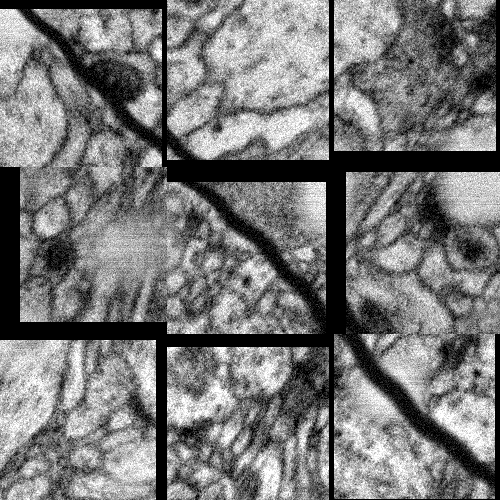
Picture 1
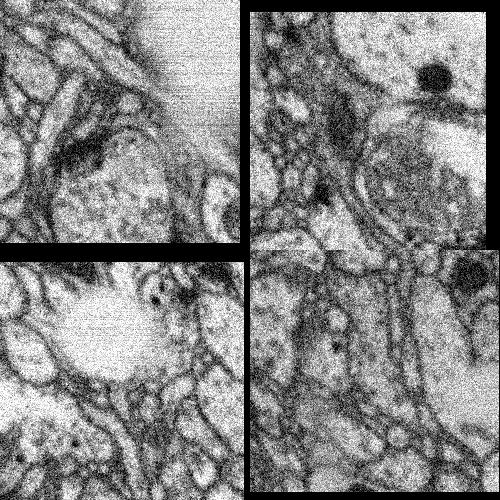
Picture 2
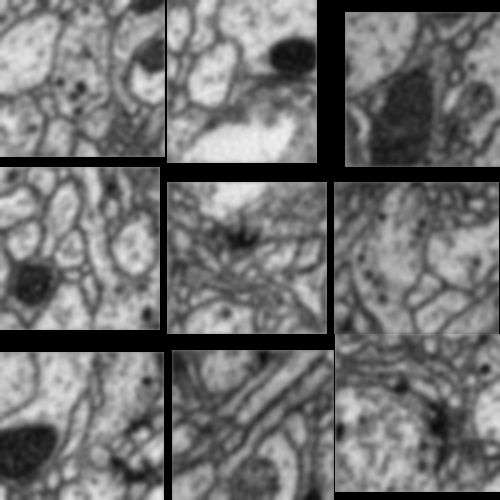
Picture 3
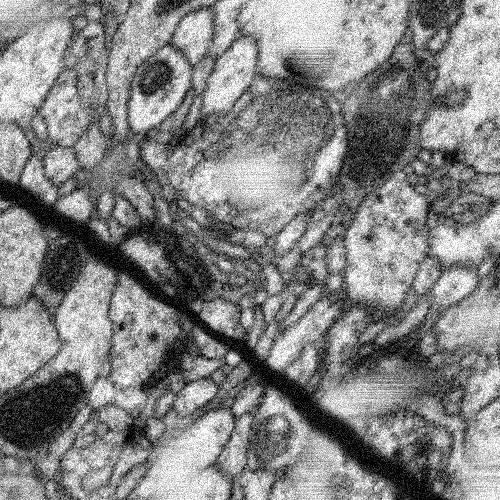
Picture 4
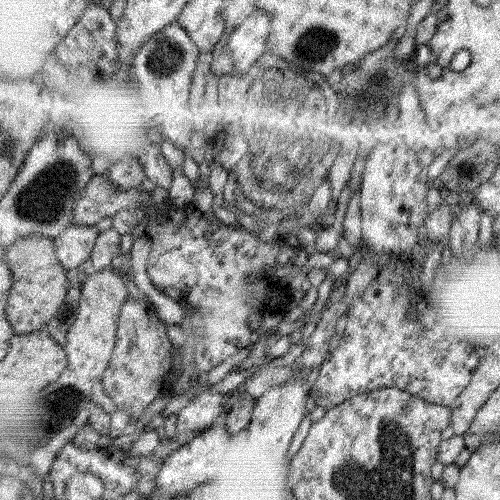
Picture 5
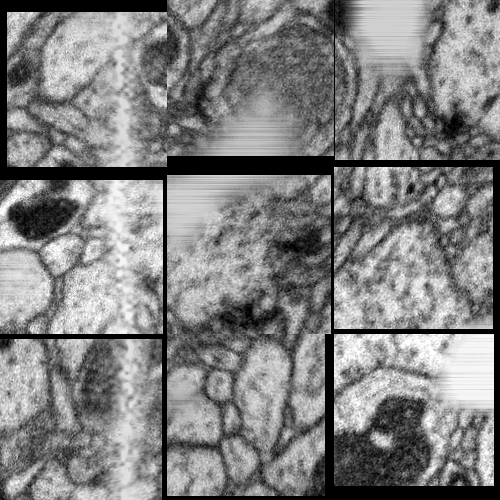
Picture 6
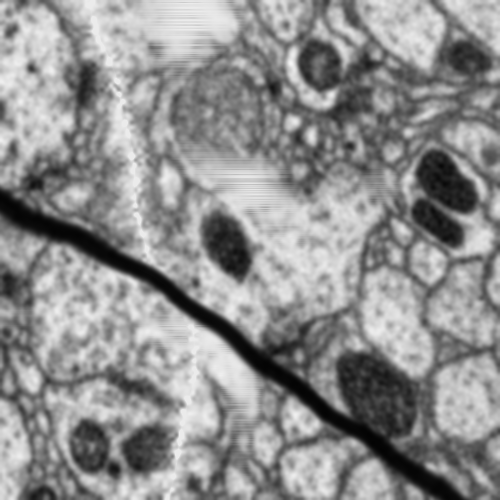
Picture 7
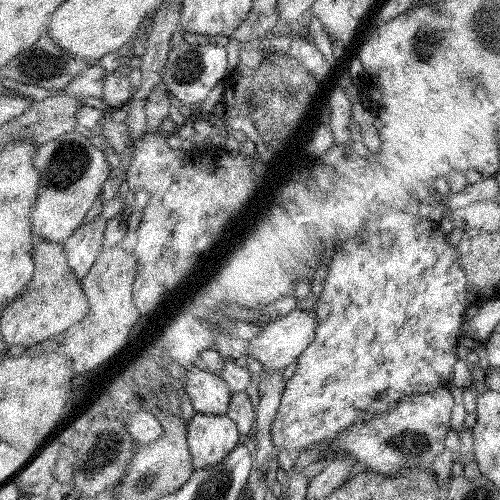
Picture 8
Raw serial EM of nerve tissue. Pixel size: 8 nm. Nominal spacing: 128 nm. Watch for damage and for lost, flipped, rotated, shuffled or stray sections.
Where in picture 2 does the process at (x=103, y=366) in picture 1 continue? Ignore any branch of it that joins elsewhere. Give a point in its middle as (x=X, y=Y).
(x=364, y=299)

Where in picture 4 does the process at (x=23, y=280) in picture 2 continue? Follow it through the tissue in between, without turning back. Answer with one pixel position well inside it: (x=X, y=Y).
(x=226, y=11)

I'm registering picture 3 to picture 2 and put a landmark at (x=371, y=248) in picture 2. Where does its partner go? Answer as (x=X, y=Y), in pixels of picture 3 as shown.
(x=363, y=252)

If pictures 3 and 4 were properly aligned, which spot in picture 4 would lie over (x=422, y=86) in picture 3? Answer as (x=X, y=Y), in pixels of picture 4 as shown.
(x=404, y=83)

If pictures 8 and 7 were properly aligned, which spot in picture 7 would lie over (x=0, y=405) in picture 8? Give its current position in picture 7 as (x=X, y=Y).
(x=487, y=406)

